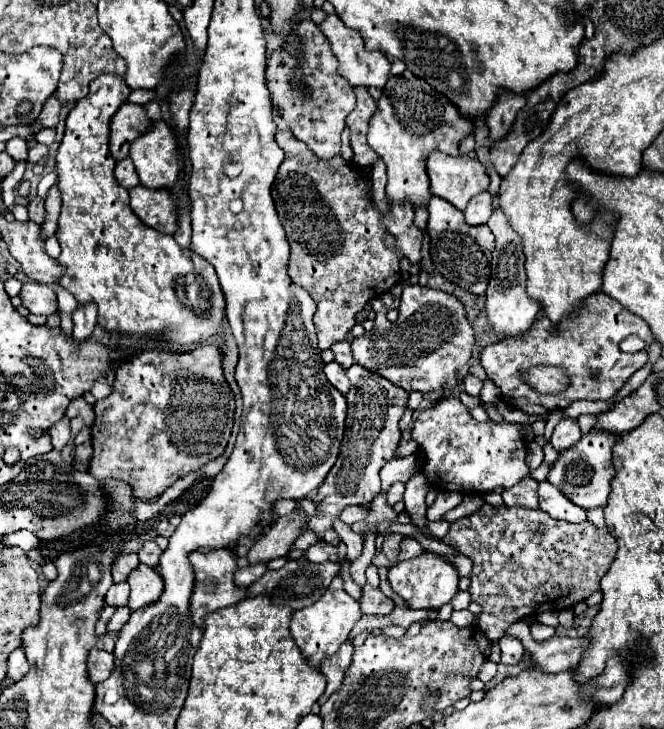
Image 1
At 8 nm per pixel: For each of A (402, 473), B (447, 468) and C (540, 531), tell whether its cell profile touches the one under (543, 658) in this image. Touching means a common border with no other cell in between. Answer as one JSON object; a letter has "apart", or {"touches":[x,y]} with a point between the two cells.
{"A":"apart","B":"apart","C":{"touches":[512,623]}}

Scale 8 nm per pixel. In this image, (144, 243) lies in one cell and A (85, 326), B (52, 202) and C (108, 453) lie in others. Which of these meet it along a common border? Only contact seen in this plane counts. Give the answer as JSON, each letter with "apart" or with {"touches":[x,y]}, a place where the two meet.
{"A":{"touches":[93,305]},"B":{"touches":[60,195]},"C":{"touches":[196,345]}}

